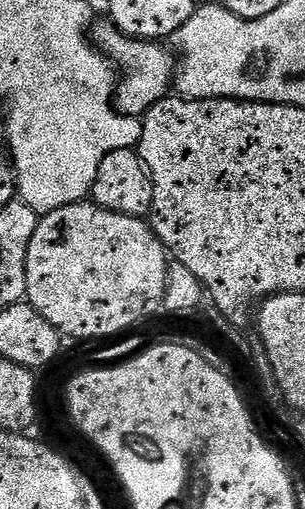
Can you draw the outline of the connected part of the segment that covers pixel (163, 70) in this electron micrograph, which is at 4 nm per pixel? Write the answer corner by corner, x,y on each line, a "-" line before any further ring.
107,18
94,25
93,43
117,69
119,77
113,103
125,115
142,117
172,91
177,76
177,60
163,49
162,43
127,36

